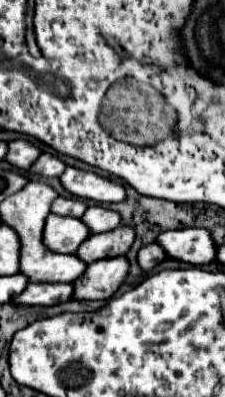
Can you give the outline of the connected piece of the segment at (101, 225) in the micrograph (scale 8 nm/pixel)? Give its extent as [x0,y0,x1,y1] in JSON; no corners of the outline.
[80,205,120,235]

